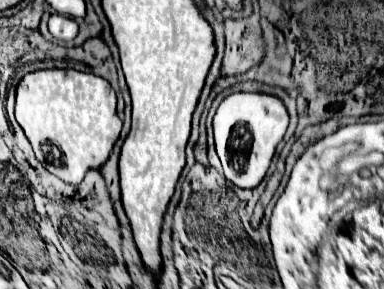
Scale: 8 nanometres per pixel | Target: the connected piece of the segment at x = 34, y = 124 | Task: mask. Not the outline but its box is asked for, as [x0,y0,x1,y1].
[16,68,122,184]

